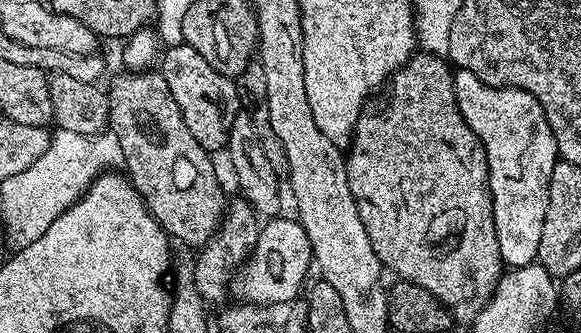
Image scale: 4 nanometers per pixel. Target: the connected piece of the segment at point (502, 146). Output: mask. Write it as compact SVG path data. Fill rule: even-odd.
M457 70L452 87L456 91L456 108L464 118L464 124L484 146L484 159L488 163L488 193L492 197L492 224L496 226L500 258L509 268L535 263L538 241L542 241L542 225L546 221L550 173L558 161L554 133L546 121L546 113L529 91L517 87L491 87L478 81L478 77L469 71Z

